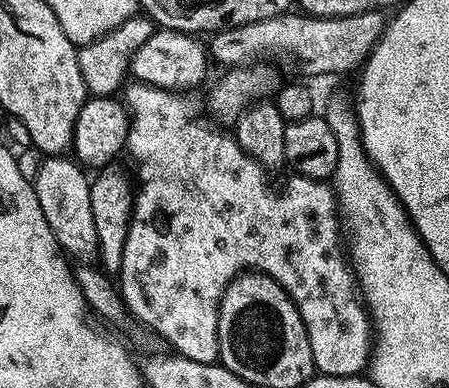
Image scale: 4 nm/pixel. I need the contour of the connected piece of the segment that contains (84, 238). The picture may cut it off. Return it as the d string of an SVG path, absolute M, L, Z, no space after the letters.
M59 155L44 158L36 177L33 177L33 184L42 214L45 215L45 221L57 239L60 249L72 260L75 258L79 259L78 262L87 263L91 261L89 260L91 255L96 256L99 251L96 224L93 221L90 180L85 177L83 173L85 171L74 160L71 162L67 159L69 158Z

